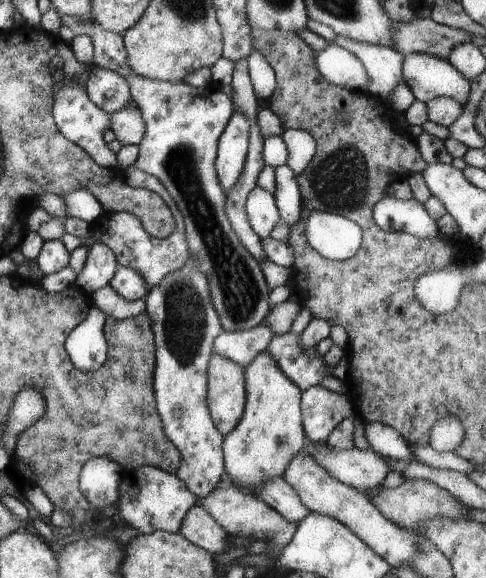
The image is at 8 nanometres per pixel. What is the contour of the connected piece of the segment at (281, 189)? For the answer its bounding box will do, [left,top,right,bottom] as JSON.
[272,165,301,226]

